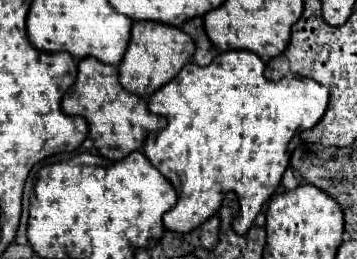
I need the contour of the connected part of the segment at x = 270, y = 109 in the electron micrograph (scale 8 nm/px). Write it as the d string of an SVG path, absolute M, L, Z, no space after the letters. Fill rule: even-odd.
M229 50L219 54L209 66L187 62L183 70L149 98L149 110L167 118L167 128L153 132L145 140L145 156L149 162L173 182L179 200L175 208L165 212L163 224L167 230L189 232L218 213L225 190L235 190L239 200L239 216L233 228L245 234L261 206L275 194L281 176L289 166L289 158L301 142L299 132L313 128L325 114L329 104L329 88L311 78L289 76L283 82L271 82L263 74L263 62L249 50Z

